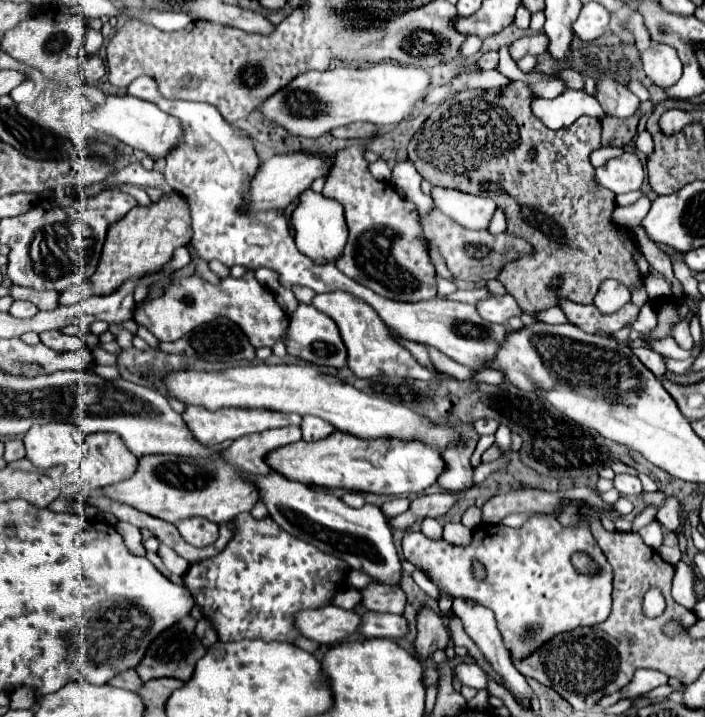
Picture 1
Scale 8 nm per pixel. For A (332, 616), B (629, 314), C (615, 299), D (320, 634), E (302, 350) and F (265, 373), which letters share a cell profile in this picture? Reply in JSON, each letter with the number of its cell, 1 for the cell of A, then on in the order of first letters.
{"A":1,"B":2,"C":3,"D":1,"E":4,"F":5}

